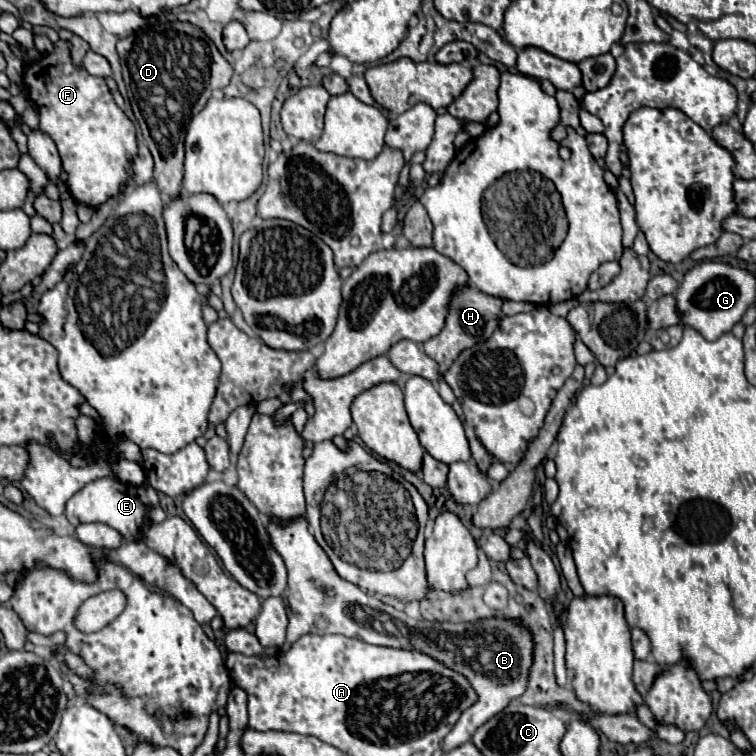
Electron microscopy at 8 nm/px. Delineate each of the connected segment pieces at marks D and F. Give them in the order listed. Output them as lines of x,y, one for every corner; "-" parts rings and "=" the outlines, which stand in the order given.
176,22
176,30
166,32
154,26
140,28
136,34
118,40
116,48
128,100
154,156
154,180
166,198
176,200
180,198
184,178
184,138
188,120
206,106
212,90
228,86
232,66
220,56
208,36
184,22
=
58,42
52,54
26,68
24,88
40,114
40,130
54,140
60,152
72,198
96,208
122,194
132,178
130,162
136,158
136,132
130,118
116,106
104,78
76,68
70,60
70,44

